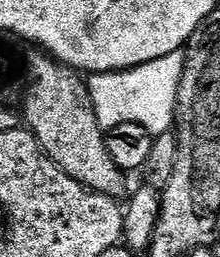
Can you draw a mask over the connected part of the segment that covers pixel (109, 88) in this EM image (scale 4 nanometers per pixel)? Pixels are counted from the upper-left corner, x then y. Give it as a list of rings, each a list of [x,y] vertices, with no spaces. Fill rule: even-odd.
[[[178,52],[135,66],[131,70],[92,75],[87,85],[98,124],[106,132],[119,124],[139,124],[155,136],[170,133],[175,126],[177,93],[184,71],[185,54]]]

